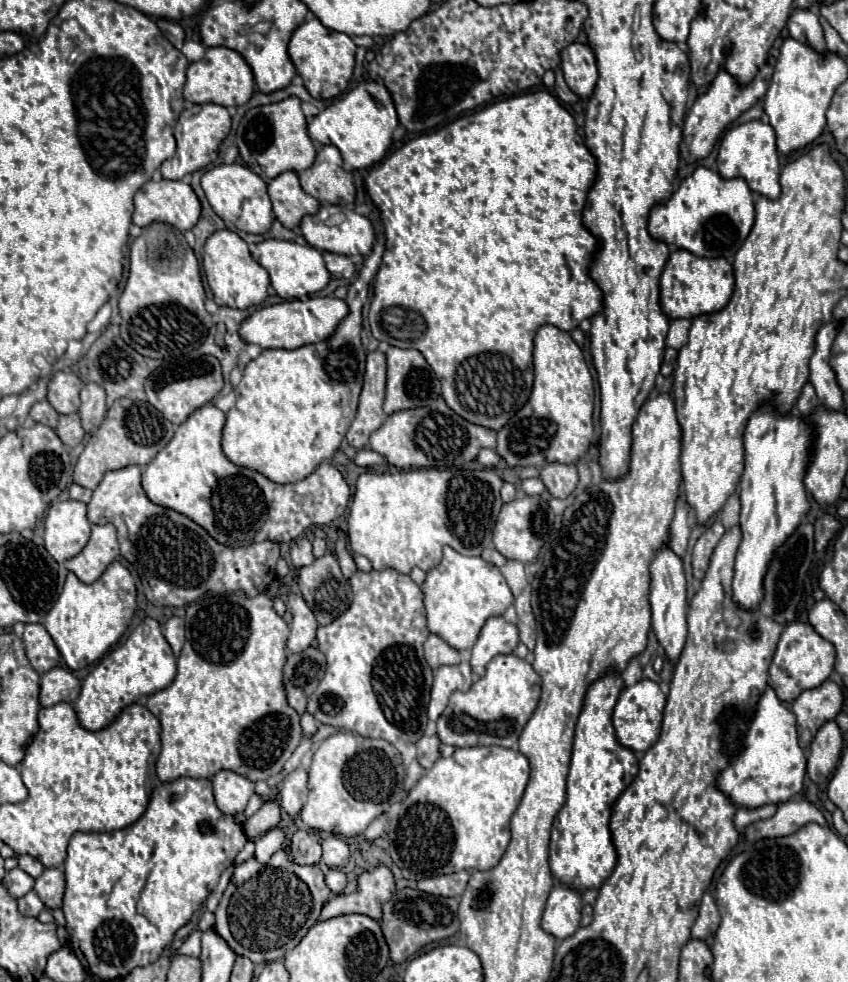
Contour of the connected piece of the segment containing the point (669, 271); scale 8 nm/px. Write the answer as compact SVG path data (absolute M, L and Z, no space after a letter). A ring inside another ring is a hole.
M675 250L661 274L661 308L667 318L695 318L725 308L733 294L733 268L725 258L697 258L691 252Z

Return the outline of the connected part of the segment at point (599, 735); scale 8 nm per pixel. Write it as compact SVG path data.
M609 672L591 684L575 728L575 744L572 746L571 768L567 776L567 800L555 816L551 830L551 874L557 880L565 880L565 884L573 884L577 892L599 888L611 876L617 862L615 846L609 834L611 808L619 794L633 782L639 768L635 754L617 742L611 724L611 714L621 690L623 680L615 672Z

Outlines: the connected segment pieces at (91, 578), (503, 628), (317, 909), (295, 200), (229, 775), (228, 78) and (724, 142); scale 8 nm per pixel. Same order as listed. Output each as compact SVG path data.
M113 524L91 526L91 538L87 546L77 556L65 560L63 566L73 572L81 582L93 584L117 556L119 542Z
M491 616L479 632L471 652L471 668L477 676L485 674L485 666L497 654L511 654L519 644L519 630L503 616Z
M285 848L277 850L269 864L261 864L251 856L235 868L233 880L225 888L215 910L213 928L235 954L245 956L255 964L281 960L283 954L295 948L319 920L329 894L331 890L323 880L321 868L317 864L305 868L301 868L301 864L293 864Z
M283 172L269 180L267 192L273 204L273 212L285 228L299 226L303 216L315 214L319 208L319 202L301 190L295 172Z
M231 770L217 772L211 778L211 782L213 782L213 792L215 792L215 802L219 810L225 814L243 812L247 806L247 800L255 792L255 784L251 780Z
M217 46L207 48L205 56L199 62L189 64L187 68L187 82L183 86L185 100L193 104L221 104L221 106L241 106L245 104L253 94L253 72L249 64L237 54L235 50Z
M753 120L725 132L719 144L717 156L719 176L725 180L733 180L733 176L741 176L749 188L769 200L775 200L781 194L779 188L779 156L775 146L775 130L761 120Z

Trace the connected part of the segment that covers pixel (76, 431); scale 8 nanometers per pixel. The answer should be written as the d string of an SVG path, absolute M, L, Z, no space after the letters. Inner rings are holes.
M79 414L59 416L59 424L57 424L55 432L61 438L61 442L67 446L77 446L85 438L85 432L83 432L81 422L79 422Z

